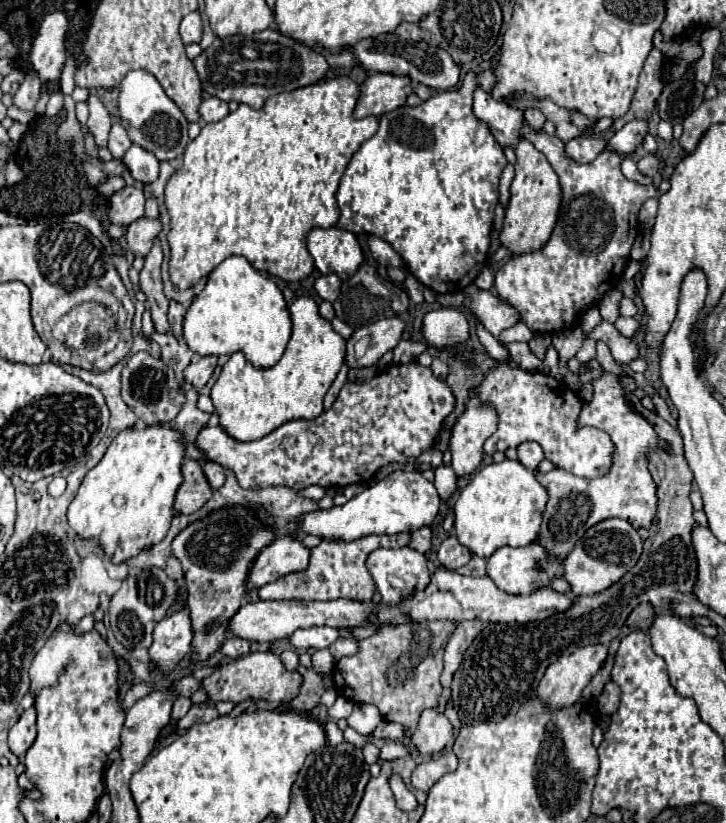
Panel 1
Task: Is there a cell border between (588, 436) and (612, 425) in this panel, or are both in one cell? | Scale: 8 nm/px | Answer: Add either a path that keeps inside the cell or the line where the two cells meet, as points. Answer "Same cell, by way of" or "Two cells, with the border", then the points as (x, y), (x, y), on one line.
Two cells, with the border (609, 471), (612, 467), (612, 454), (614, 453), (613, 442), (605, 431), (601, 431), (596, 427), (580, 426), (579, 415), (581, 414), (584, 402)

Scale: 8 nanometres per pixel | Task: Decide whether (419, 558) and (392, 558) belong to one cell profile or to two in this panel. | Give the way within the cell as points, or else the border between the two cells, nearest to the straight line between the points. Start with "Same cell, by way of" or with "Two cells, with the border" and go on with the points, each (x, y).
Same cell, by way of (408, 554)

